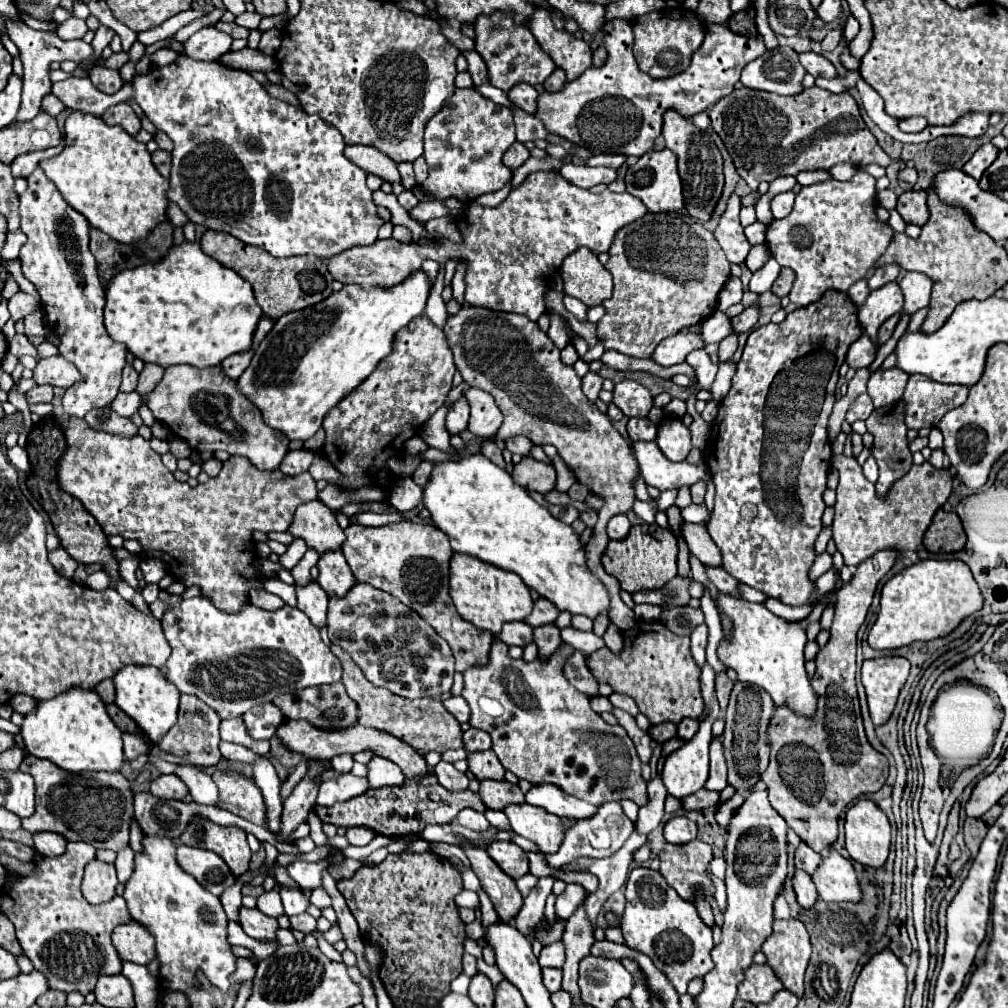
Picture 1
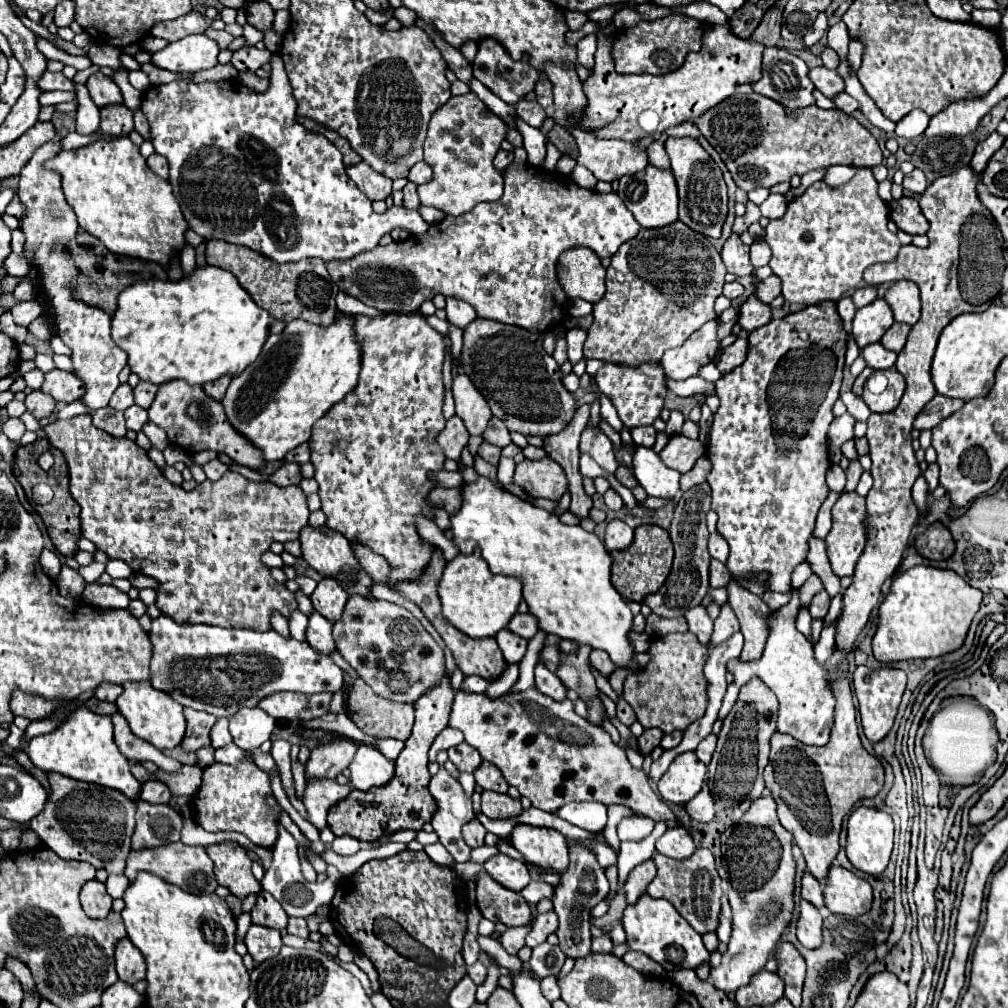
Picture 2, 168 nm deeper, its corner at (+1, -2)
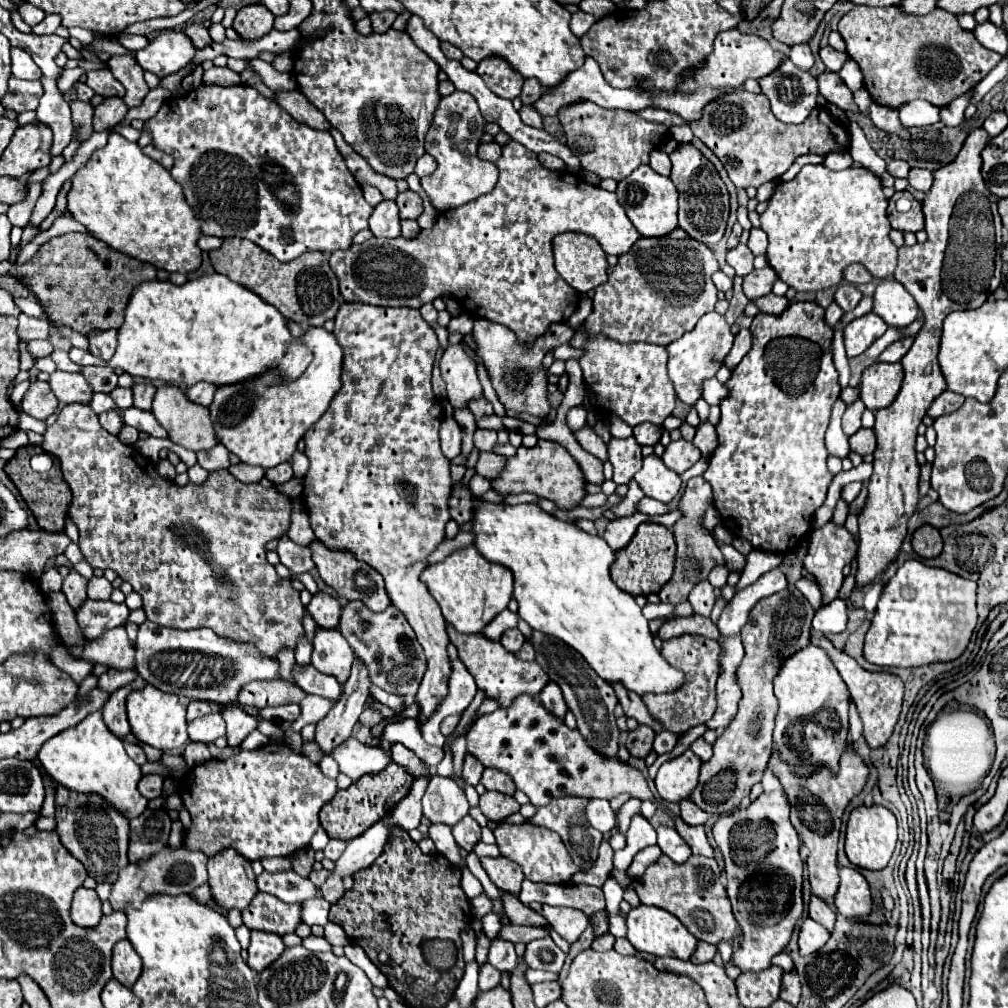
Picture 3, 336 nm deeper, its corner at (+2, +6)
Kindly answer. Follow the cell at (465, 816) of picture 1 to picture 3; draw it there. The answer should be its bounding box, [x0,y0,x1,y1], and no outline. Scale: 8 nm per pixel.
[452,815,480,853]

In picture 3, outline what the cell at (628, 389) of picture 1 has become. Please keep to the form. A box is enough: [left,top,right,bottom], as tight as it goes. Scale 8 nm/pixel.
[578,335,676,427]

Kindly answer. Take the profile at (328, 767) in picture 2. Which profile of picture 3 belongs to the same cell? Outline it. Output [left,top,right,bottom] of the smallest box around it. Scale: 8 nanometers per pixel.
[316,657,370,751]

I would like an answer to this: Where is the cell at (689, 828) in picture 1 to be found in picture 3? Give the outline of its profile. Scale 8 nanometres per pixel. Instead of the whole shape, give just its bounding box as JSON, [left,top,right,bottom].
[658,827,692,863]

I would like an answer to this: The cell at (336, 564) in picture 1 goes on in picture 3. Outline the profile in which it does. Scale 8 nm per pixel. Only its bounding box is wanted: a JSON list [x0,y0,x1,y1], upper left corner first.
[306,593,340,629]

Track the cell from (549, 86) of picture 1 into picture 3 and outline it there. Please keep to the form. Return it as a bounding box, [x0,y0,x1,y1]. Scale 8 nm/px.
[520,79,544,105]

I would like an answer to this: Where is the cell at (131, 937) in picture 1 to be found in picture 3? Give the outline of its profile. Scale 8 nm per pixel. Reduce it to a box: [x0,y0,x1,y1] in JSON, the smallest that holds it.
[112,939,142,987]

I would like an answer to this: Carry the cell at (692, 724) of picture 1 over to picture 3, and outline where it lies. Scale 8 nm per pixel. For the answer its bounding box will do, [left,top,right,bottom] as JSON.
[654,731,678,755]

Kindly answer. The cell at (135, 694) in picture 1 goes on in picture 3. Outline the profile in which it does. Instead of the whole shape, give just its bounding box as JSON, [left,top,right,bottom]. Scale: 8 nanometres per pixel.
[126,685,188,751]

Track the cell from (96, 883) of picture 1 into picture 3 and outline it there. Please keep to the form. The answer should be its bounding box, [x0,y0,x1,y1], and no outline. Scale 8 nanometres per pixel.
[70,887,102,927]

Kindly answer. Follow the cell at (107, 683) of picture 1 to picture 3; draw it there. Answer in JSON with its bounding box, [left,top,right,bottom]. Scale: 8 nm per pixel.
[98,669,138,693]

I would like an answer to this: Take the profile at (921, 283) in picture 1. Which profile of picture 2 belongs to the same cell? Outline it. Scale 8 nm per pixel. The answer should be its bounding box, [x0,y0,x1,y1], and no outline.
[885,281,921,325]

